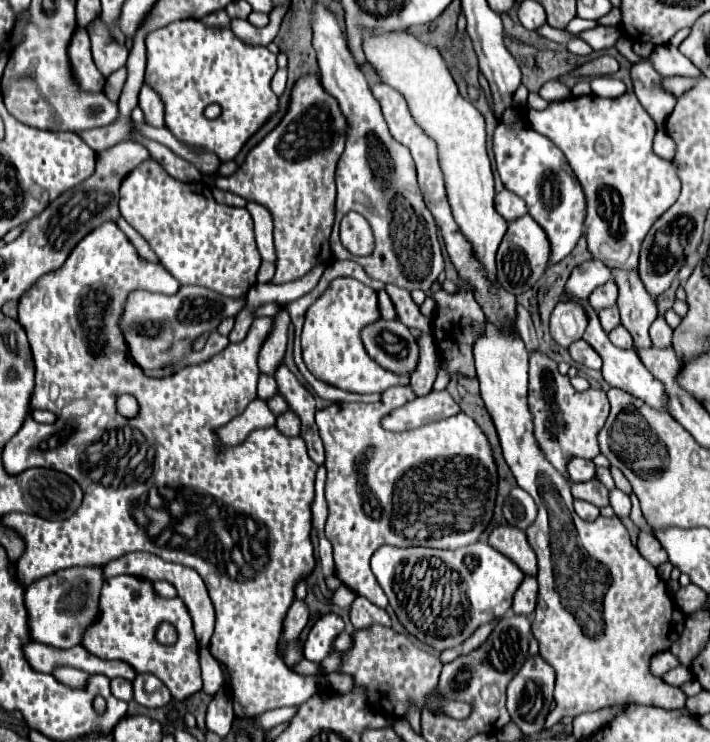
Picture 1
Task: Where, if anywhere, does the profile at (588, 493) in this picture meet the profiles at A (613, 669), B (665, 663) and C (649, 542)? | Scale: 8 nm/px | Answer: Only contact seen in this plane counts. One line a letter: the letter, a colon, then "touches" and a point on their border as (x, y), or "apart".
A: touches (570, 491)
B: apart
C: apart

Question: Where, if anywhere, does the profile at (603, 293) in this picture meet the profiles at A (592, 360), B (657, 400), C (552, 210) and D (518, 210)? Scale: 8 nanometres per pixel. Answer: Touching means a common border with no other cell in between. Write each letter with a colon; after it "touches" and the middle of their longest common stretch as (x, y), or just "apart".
A: apart
B: touches (591, 306)
C: apart
D: apart

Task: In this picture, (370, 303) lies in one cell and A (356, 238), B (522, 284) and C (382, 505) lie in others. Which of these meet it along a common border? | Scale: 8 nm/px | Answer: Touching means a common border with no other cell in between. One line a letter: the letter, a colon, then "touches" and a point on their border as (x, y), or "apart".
A: apart
B: apart
C: touches (393, 385)

